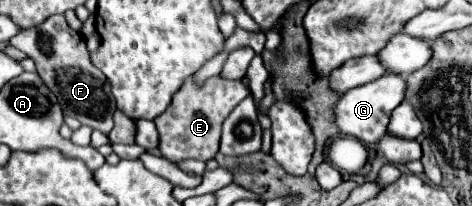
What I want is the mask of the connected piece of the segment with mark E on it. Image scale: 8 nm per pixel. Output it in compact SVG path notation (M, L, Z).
M188 76L182 88L172 96L170 106L156 116L154 124L160 132L160 154L170 162L202 160L208 162L220 148L220 128L228 114L248 96L248 88L242 82L224 80L222 76L206 78L204 84L196 82L196 76Z

